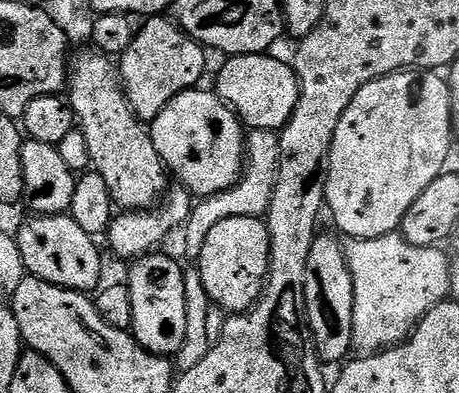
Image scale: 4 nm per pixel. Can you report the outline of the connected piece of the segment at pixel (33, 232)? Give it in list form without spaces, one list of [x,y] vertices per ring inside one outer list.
[[[69,214],[27,218],[16,238],[26,270],[33,278],[69,291],[94,293],[99,290],[103,282],[102,255],[94,244],[97,243],[95,236],[84,233]]]

